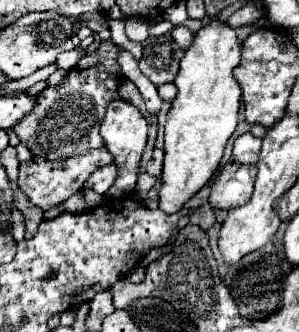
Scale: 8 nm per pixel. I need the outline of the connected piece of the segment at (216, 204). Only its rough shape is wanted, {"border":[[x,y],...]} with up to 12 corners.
{"border":[[229,160],[213,184],[213,208],[249,202],[257,166]]}

